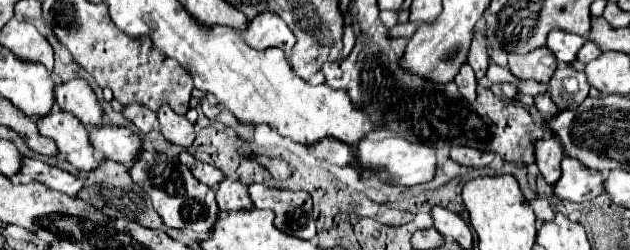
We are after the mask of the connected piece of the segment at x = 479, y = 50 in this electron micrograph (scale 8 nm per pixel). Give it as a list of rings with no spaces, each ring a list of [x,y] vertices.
[[[478,29],[474,33],[470,53],[468,53],[468,65],[474,69],[476,79],[482,79],[486,75],[486,69],[490,65],[490,53],[488,53],[488,41],[486,41],[482,29]]]

